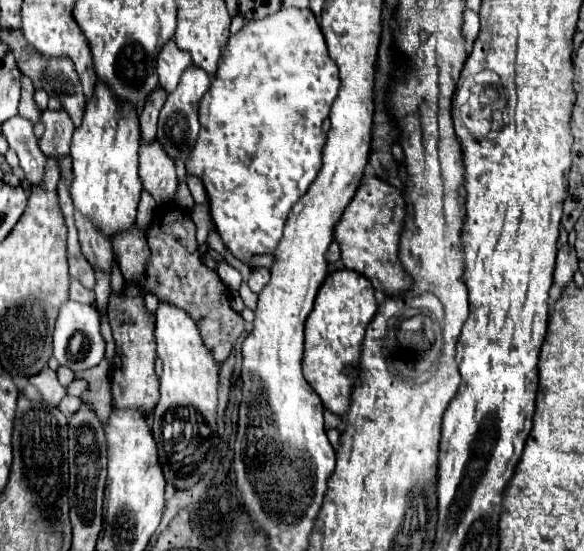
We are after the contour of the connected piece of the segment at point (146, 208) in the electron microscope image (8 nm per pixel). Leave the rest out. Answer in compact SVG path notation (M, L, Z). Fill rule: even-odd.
M143 190L141 202L139 202L139 210L137 210L137 228L139 228L141 232L145 232L145 230L149 228L149 222L153 220L155 206L157 206L157 204L153 202L153 196Z

